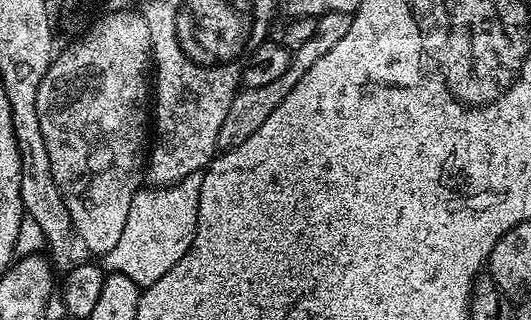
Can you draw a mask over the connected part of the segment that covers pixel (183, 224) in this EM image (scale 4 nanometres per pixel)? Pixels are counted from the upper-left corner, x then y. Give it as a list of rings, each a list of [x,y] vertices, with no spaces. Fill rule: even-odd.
[[[191,174],[174,186],[160,188],[138,189],[137,194],[131,200],[131,212],[127,212],[127,224],[123,224],[123,232],[111,252],[103,255],[103,266],[106,271],[122,273],[128,279],[133,280],[137,286],[144,288],[155,284],[159,276],[171,272],[179,260],[191,248],[191,240],[195,236],[197,227],[197,213],[199,212],[199,192],[201,191],[201,174]]]

